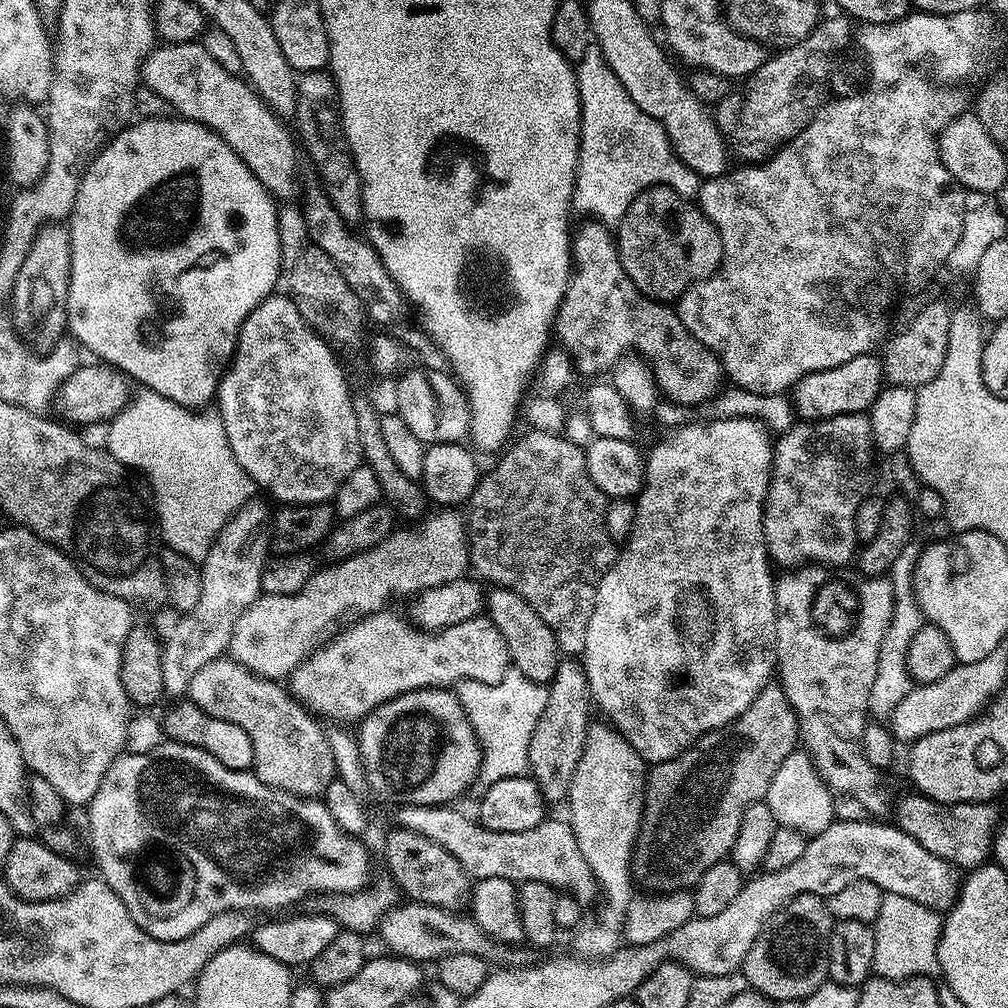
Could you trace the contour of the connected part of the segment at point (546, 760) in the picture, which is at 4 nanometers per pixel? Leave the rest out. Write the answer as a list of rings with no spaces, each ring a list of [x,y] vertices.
[[[572,658],[562,660],[547,689],[546,707],[531,736],[528,765],[545,801],[550,804],[560,801],[563,803],[567,799],[572,776],[583,754],[588,727],[592,723],[592,704],[583,665]]]

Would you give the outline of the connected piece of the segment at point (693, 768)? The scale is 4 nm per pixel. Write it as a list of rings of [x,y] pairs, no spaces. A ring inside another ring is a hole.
[[[769,682],[734,722],[707,732],[674,758],[651,765],[647,769],[640,833],[632,855],[633,881],[639,887],[641,884],[648,894],[671,894],[696,885],[710,866],[731,853],[734,838],[738,838],[738,826],[742,826],[742,814],[746,814],[750,805],[759,804],[767,797],[778,766],[786,762],[791,752],[797,751],[799,740],[800,727],[786,694],[779,683]]]

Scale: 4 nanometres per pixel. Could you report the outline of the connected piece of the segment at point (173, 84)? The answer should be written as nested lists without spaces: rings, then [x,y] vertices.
[[[161,43],[153,48],[152,53],[144,57],[142,84],[164,98],[183,119],[219,132],[234,154],[246,162],[254,178],[258,178],[258,182],[262,182],[262,186],[277,201],[292,202],[295,196],[297,199],[301,195],[302,183],[296,177],[298,144],[290,128],[288,133],[284,125],[287,123],[282,122],[281,117],[265,104],[247,79],[230,70],[222,70],[222,66],[206,54],[203,43]]]

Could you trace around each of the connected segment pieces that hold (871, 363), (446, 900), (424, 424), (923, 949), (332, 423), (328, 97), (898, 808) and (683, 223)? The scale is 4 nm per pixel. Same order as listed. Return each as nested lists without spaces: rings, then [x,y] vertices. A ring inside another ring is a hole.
[[[876,354],[850,358],[850,362],[842,362],[842,366],[834,366],[830,370],[818,370],[814,380],[804,376],[790,392],[792,407],[802,406],[801,421],[825,420],[831,416],[842,414],[864,414],[878,398],[881,388],[885,387],[884,365]]]
[[[393,827],[393,832],[384,840],[384,864],[388,867],[387,875],[409,901],[417,904],[429,904],[445,908],[447,912],[460,912],[469,907],[472,898],[473,881],[467,870],[450,854],[442,850],[438,842],[430,842],[414,830]]]
[[[416,366],[404,372],[396,382],[395,411],[425,446],[458,444],[469,439],[472,430],[472,407],[468,404],[468,396],[463,388],[447,371],[439,372]]]
[[[882,914],[874,925],[876,929],[876,945],[874,946],[874,962],[872,971],[877,977],[885,980],[910,980],[914,976],[931,977],[937,971],[936,955],[938,942],[944,929],[944,921],[936,914],[920,914],[924,916],[888,916]]]
[[[273,294],[267,296],[261,304],[246,318],[246,322],[240,331],[240,337],[236,343],[236,353],[223,376],[220,377],[220,384],[216,387],[214,397],[215,407],[218,409],[222,422],[226,426],[226,438],[230,442],[230,450],[234,450],[234,458],[246,474],[256,483],[257,489],[261,493],[269,492],[276,500],[281,500],[281,505],[289,504],[322,504],[331,501],[335,497],[338,486],[350,478],[350,470],[361,467],[362,459],[358,440],[358,423],[354,416],[354,406],[352,405],[353,393],[348,390],[348,380],[344,377],[344,370],[336,361],[333,345],[328,343],[304,320],[299,313],[291,295]]]
[[[327,71],[305,72],[296,85],[295,131],[300,131],[302,148],[308,151],[316,167],[319,183],[330,198],[334,210],[349,226],[356,226],[364,220],[362,202],[362,178],[358,174],[356,158],[352,155],[348,140],[344,137],[344,124],[340,120],[340,97],[336,94],[336,81]]]
[[[911,794],[895,801],[894,823],[910,838],[917,840],[930,854],[942,858],[957,870],[971,870],[989,863],[992,856],[992,837],[998,827],[996,804],[939,804],[929,796]]]
[[[667,184],[647,188],[630,202],[618,225],[618,247],[620,261],[630,282],[634,282],[644,296],[661,302],[675,301],[696,281],[705,280],[717,272],[722,262],[722,238],[714,222],[710,222],[710,218],[689,197],[680,196]]]

